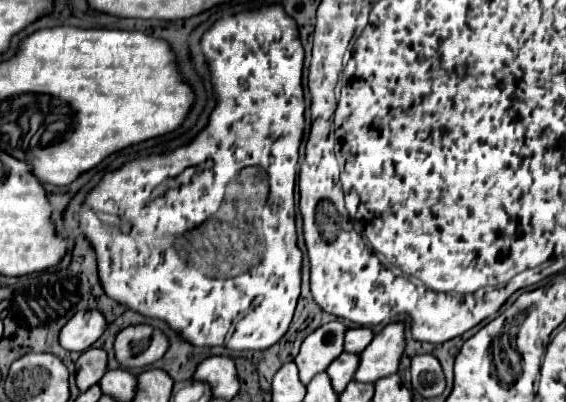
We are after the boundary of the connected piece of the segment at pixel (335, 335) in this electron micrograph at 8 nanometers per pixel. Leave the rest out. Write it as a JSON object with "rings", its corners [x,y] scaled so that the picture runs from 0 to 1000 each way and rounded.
{"rings":[[[601,796],[580,801],[565,811],[558,826],[551,826],[530,861],[530,876],[523,886],[523,905],[530,915],[530,945],[544,955],[558,930],[572,925],[594,886],[608,876],[608,826],[615,811]]]}

